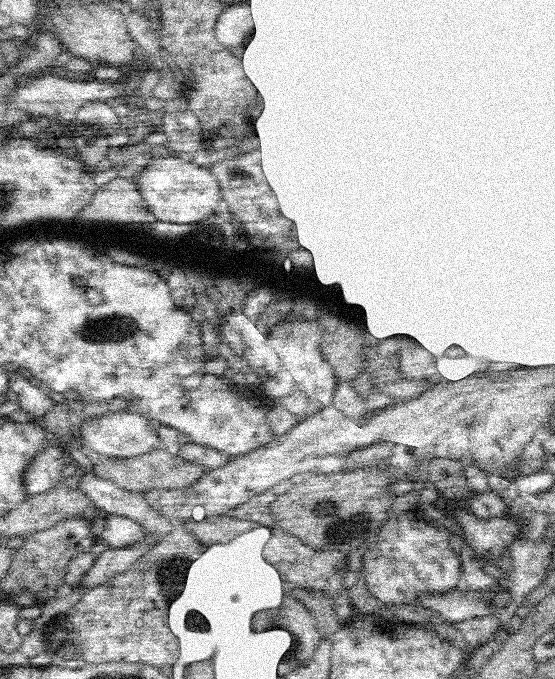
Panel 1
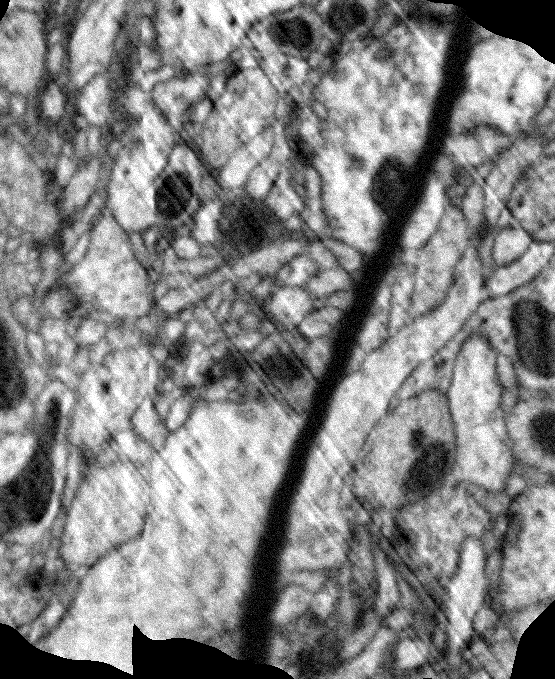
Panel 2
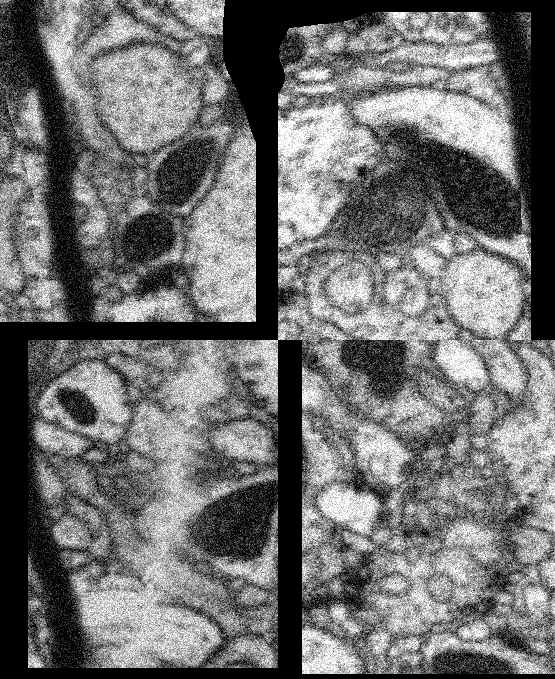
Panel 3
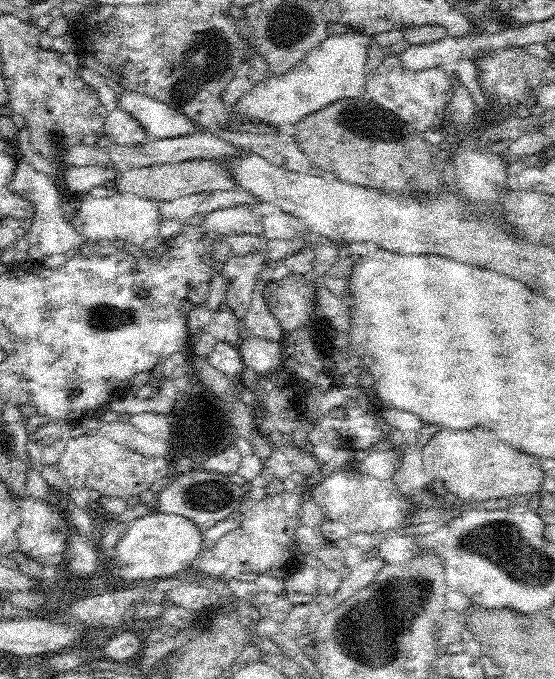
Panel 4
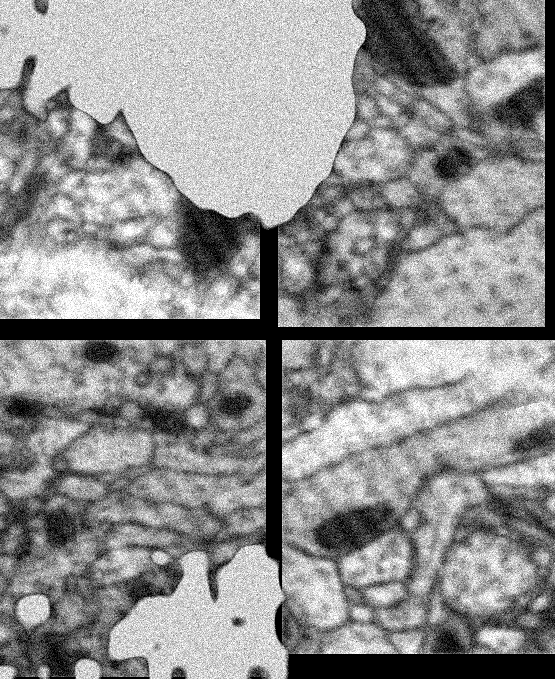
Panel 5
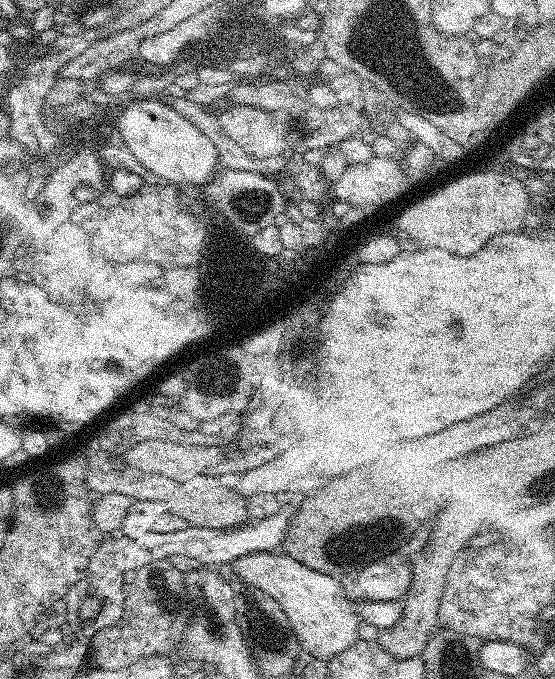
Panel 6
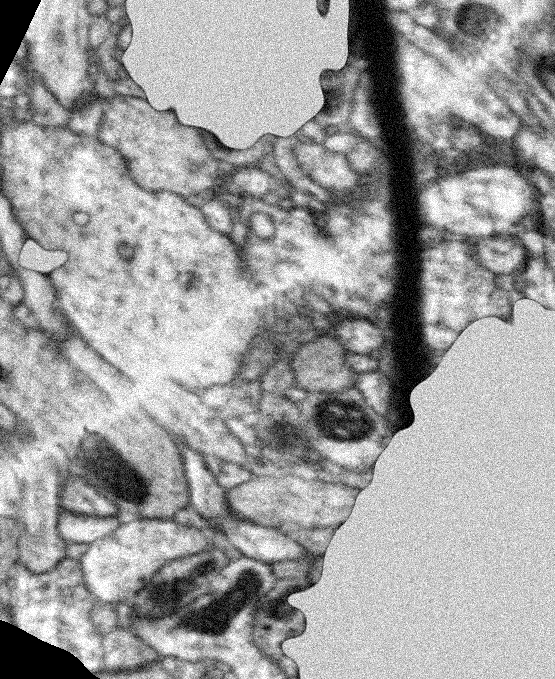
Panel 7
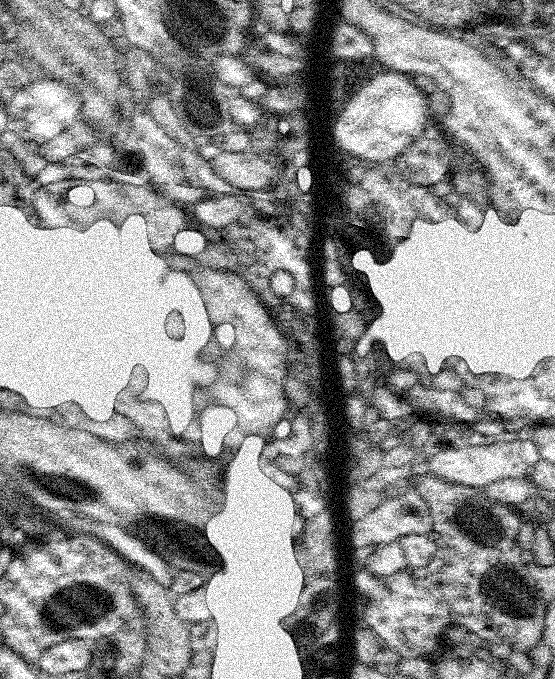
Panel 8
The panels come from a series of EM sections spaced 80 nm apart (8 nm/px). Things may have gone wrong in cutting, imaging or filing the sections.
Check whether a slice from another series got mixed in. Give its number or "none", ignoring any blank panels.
3

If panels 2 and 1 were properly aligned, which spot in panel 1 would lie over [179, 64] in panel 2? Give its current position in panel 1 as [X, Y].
[84, 196]

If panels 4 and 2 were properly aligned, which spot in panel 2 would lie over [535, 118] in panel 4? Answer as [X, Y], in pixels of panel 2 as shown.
[371, 630]

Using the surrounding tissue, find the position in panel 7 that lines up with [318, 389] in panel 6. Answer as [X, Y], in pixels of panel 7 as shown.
[238, 346]

